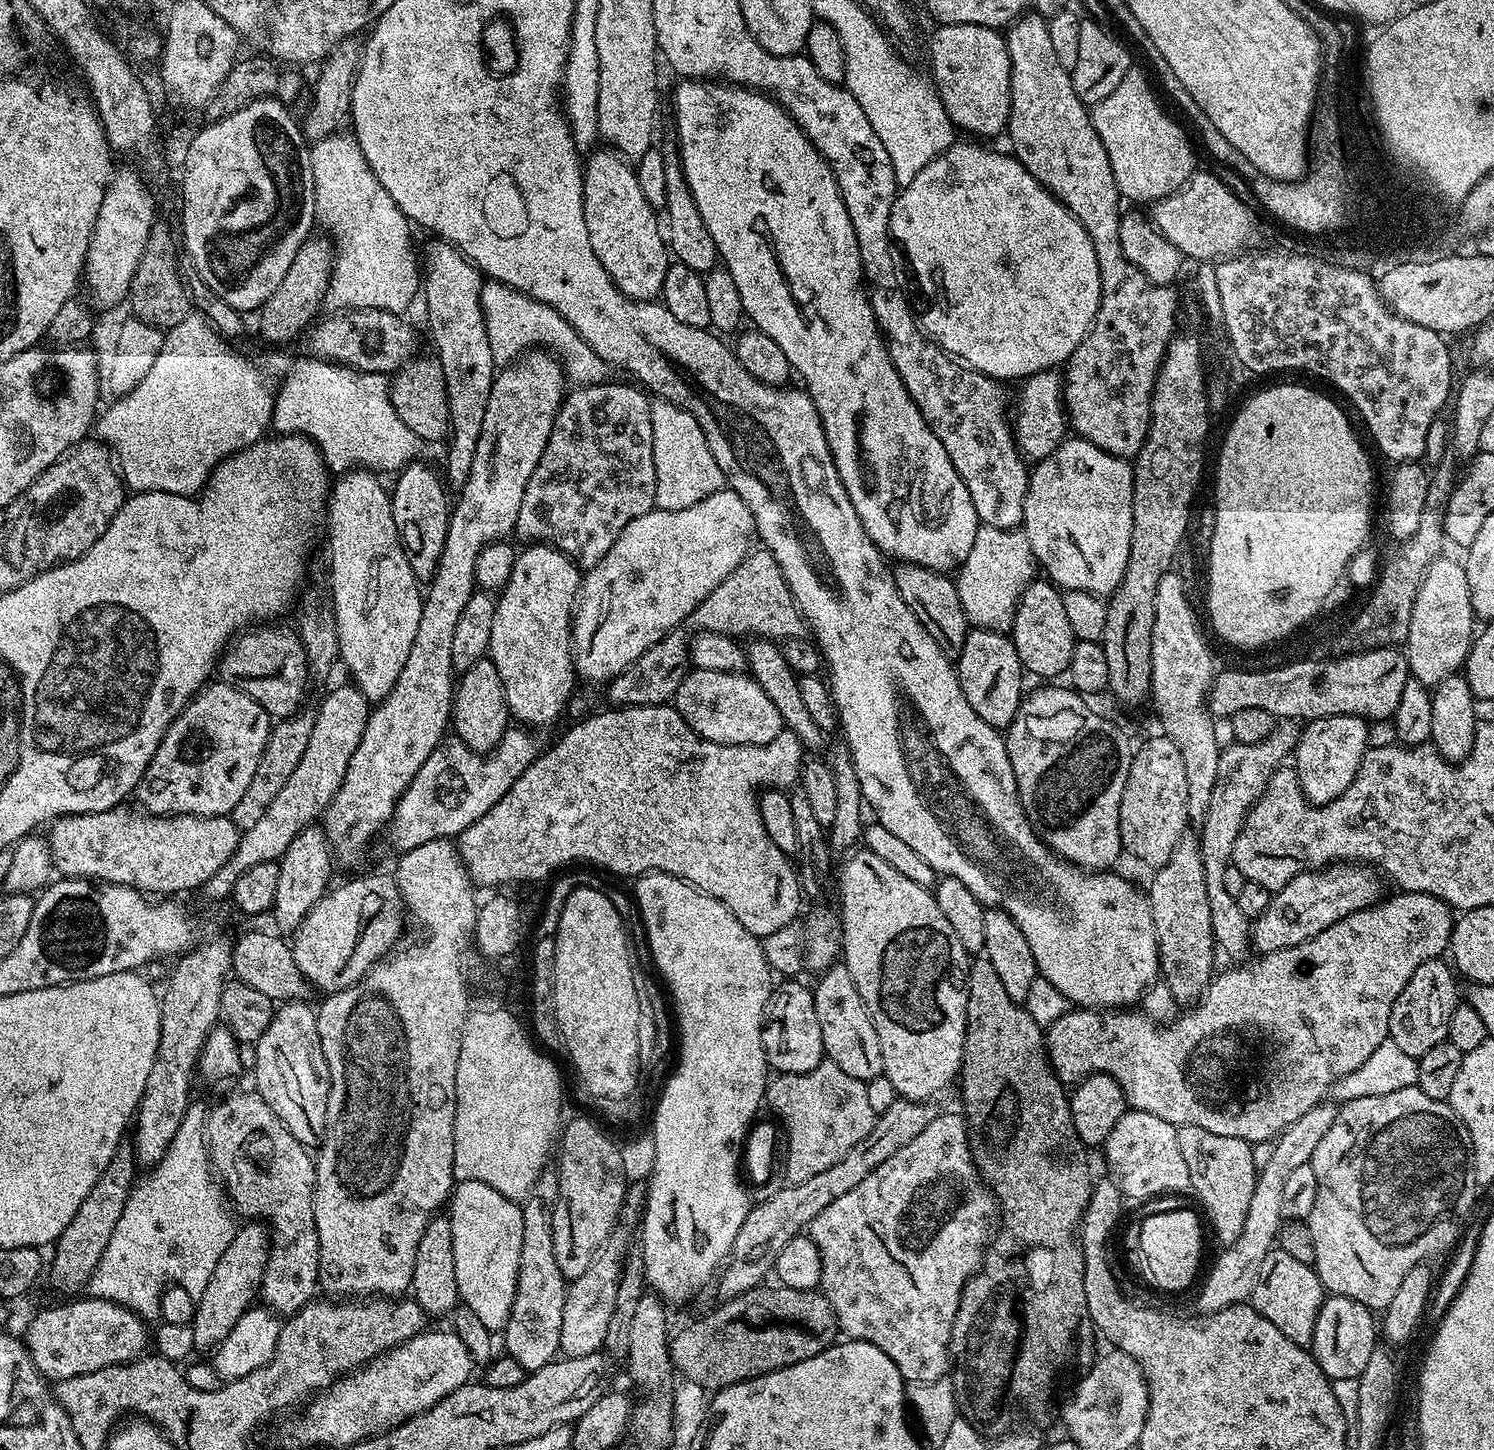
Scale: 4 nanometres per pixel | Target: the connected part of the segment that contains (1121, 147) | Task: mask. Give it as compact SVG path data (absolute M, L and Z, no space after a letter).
M1139 66L1129 68L1126 78L1091 109L1090 115L1102 146L1106 146L1114 182L1125 201L1155 202L1188 183L1194 171L1188 136L1164 113Z

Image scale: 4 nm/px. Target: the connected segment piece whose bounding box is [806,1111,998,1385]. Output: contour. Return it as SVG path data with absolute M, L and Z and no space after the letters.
M941 1111L935 1118L925 1123L922 1134L906 1142L906 1146L902 1146L898 1154L890 1154L890 1158L886 1158L886 1162L882 1162L878 1170L866 1174L866 1178L862 1178L862 1182L858 1182L854 1190L830 1202L830 1206L826 1206L826 1210L822 1210L822 1214L818 1214L818 1218L814 1218L806 1229L807 1235L811 1236L812 1241L818 1246L822 1258L822 1274L818 1288L824 1293L834 1310L839 1331L849 1340L861 1340L878 1346L878 1350L882 1350L882 1354L886 1354L886 1358L890 1358L894 1366L898 1366L898 1370L909 1385L930 1384L936 1380L945 1379L949 1375L948 1347L952 1337L952 1323L958 1314L960 1295L966 1282L980 1271L984 1263L986 1245L993 1235L994 1225L998 1220L995 1191L980 1179L978 1164L974 1159L974 1153L970 1150L969 1141L970 1128L963 1115L959 1111L957 1113Z

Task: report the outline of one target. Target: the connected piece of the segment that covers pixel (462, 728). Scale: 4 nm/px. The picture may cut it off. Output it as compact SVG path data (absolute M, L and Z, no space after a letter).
M491 659L478 661L459 677L454 688L450 724L454 732L456 728L455 735L470 750L487 754L493 752L500 744L500 739L510 727L510 713L502 678L496 673Z

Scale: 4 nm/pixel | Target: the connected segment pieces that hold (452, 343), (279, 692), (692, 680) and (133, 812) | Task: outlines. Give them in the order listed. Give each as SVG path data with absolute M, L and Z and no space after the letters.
M439 238L431 242L433 244L428 248L428 273L426 270L422 276L422 300L424 298L428 303L428 328L436 343L434 356L440 361L448 391L450 439L447 441L446 480L453 489L460 490L474 466L498 365L490 354L490 338L486 334L484 311L480 305L482 274L452 244Z
M252 626L241 631L228 645L218 661L218 676L233 688L239 688L258 706L267 710L269 717L287 718L301 711L304 691L308 688L310 661L304 643L295 631L288 628Z
M697 668L689 671L684 681L678 686L674 697L674 707L688 725L698 733L703 740L719 744L765 744L770 742L784 728L784 719L778 714L774 702L762 690L758 681L751 675L739 672L715 672Z
M117 806L106 810L105 812L84 812L80 816L61 816L53 821L51 821L50 827L52 828L49 832L46 832L46 839L48 841L48 849L52 855L52 867L61 877L71 878L73 880L90 880L93 882L99 882L101 884L121 884L127 888L134 888L138 892L143 892L145 894L153 894L152 892L161 892L159 895L164 898L171 897L173 894L180 894L176 892L188 892L191 888L196 888L196 890L203 889L204 883L206 883L210 878L214 878L214 874L218 874L218 870L222 870L222 866L226 866L226 862L230 862L230 858L234 854L237 846L240 844L240 837L242 835L239 828L237 828L236 823L232 821L228 816L153 816L151 812L145 812L139 807L133 806L133 808L128 808L129 806Z

